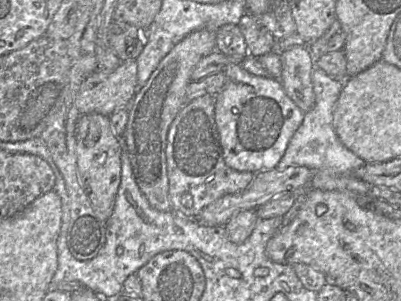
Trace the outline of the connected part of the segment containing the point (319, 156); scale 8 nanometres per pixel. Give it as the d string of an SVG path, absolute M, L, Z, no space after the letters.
M316 63L311 80L315 93L315 105L305 113L303 122L291 138L276 169L284 170L292 166L304 166L313 171L310 181L310 187L313 189L371 194L372 185L353 176L353 172L366 162L343 145L333 127L333 112L344 81L330 77Z

